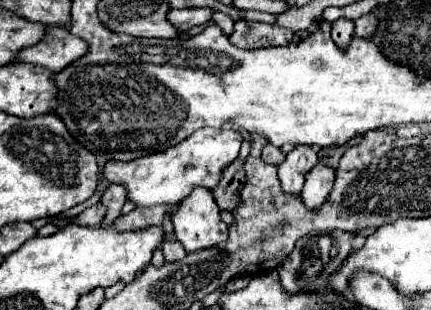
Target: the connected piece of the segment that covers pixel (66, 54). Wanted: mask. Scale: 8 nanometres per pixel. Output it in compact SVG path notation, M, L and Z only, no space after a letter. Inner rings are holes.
M55 25L55 27L49 27L47 31L49 35L41 39L37 45L21 49L17 53L17 61L41 65L51 73L55 73L87 53L87 43L71 35L67 27Z

